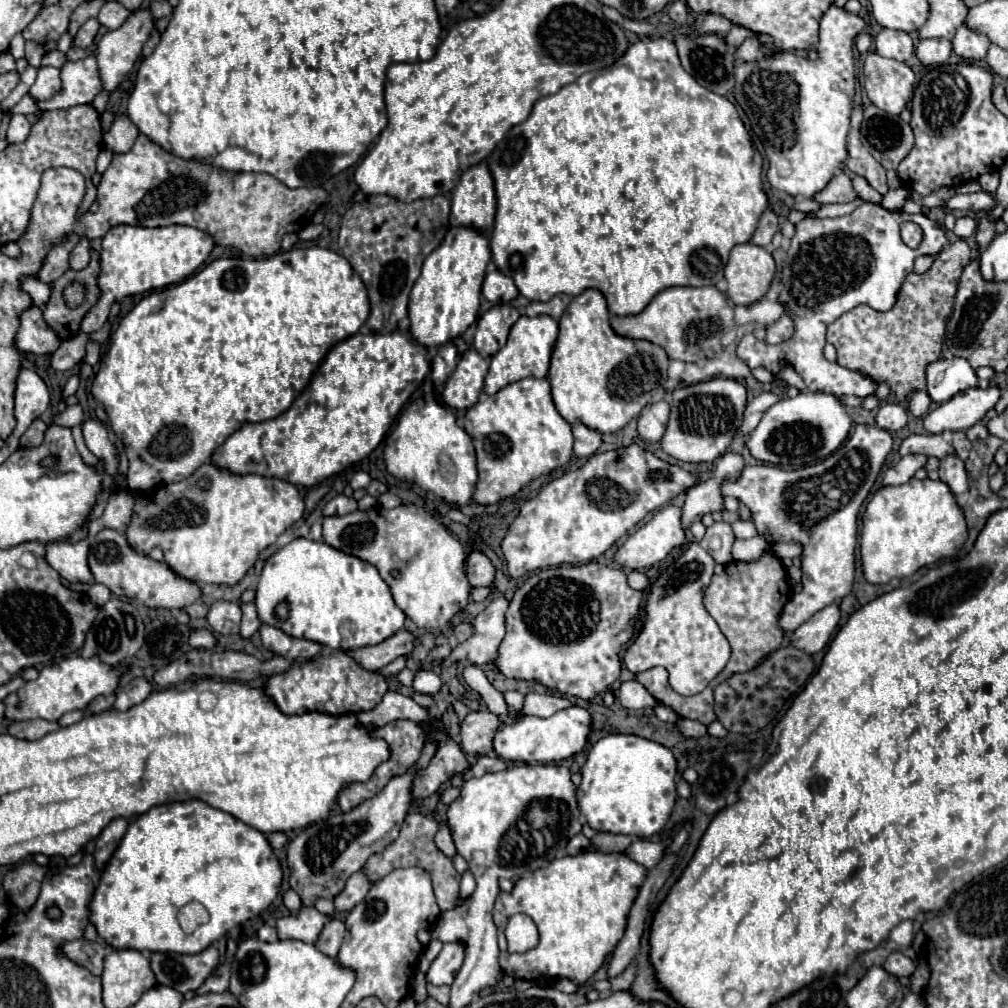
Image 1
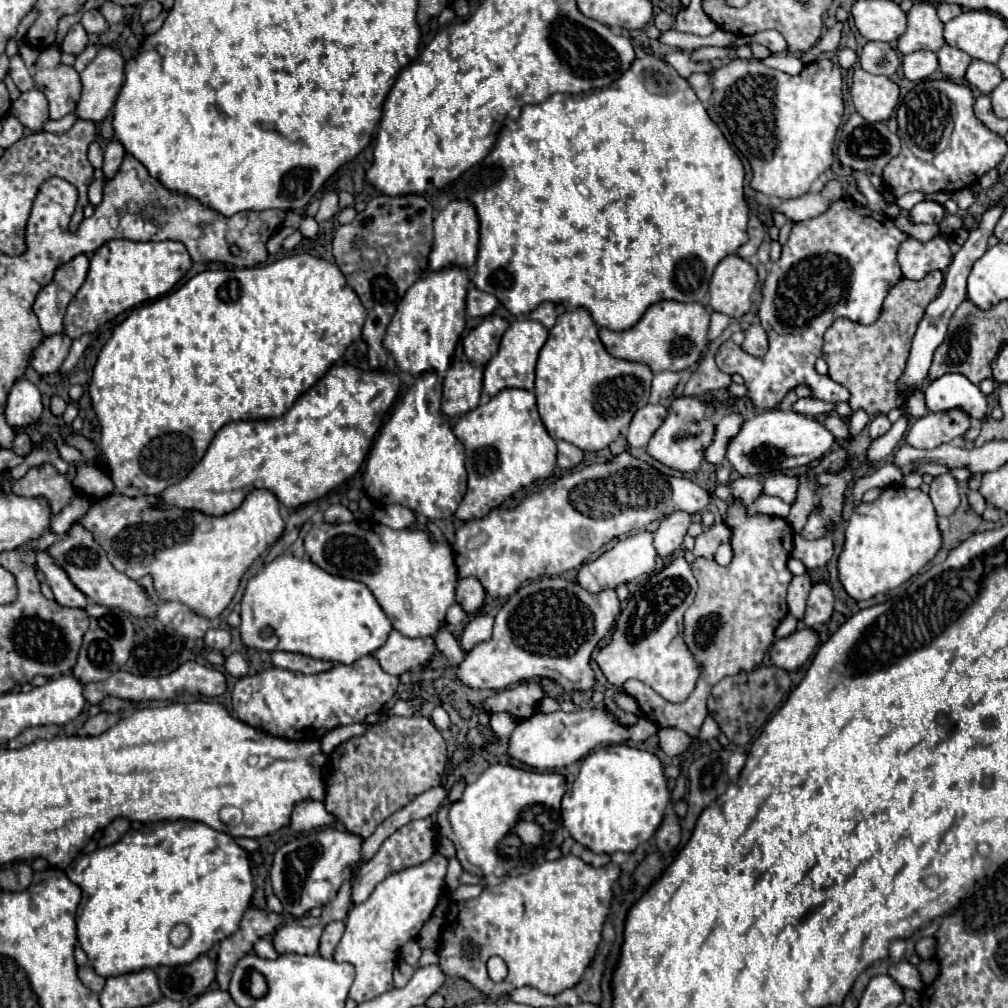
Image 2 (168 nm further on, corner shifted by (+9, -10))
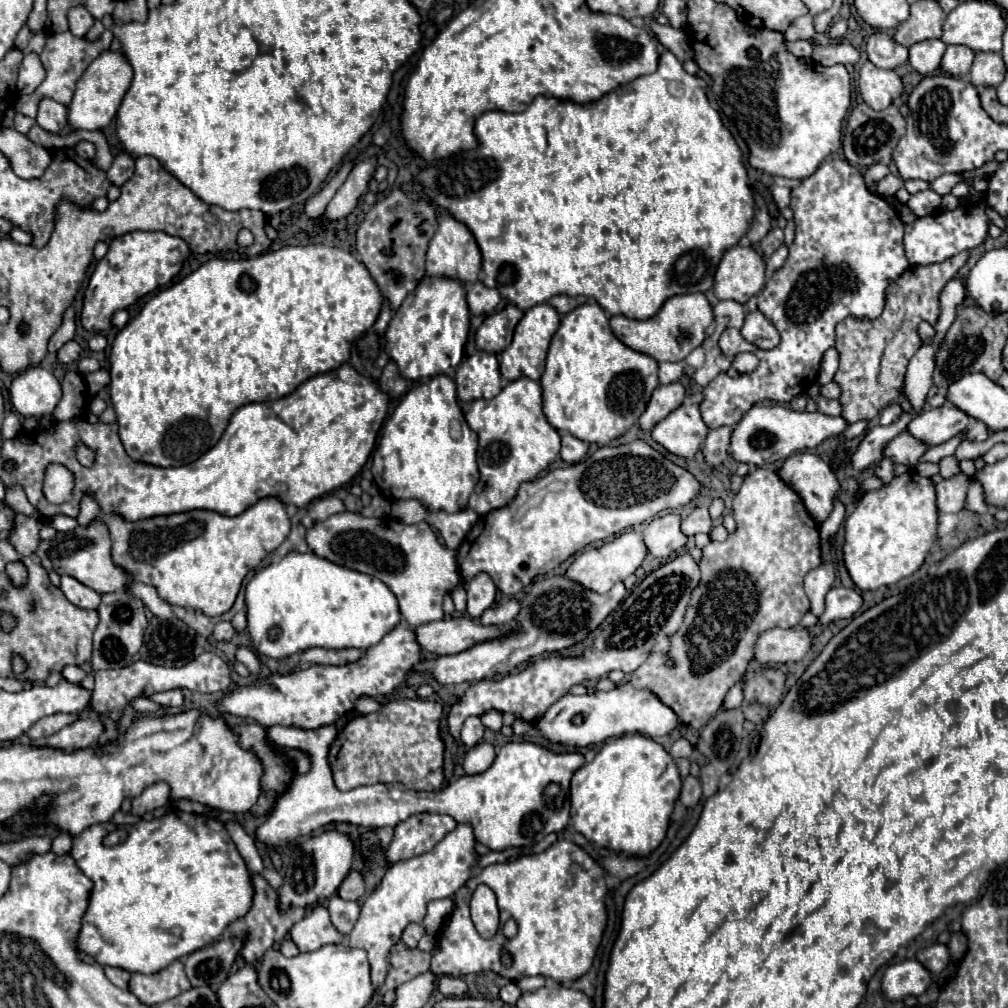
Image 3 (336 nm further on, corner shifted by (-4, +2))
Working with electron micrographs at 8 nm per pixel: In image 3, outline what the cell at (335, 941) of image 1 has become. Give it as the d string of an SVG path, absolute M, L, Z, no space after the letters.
M334 894L330 900L328 900L328 912L330 912L330 918L332 918L332 924L334 928L340 932L340 934L350 934L350 930L354 928L356 920L358 920L358 914L360 914L360 906L356 902L346 902L342 900L338 894Z

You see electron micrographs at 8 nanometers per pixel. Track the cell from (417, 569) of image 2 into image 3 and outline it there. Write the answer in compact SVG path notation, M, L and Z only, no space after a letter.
M340 512L324 522L314 524L306 542L314 554L380 578L398 598L400 612L412 628L442 620L442 600L462 584L456 550L442 546L426 522L404 524L394 518L366 518L358 512Z

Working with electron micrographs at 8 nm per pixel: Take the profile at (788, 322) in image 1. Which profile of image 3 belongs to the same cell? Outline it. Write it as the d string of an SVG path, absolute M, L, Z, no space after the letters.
M754 310L754 312L750 312L746 316L746 322L744 322L744 326L742 326L740 332L752 344L756 344L762 338L770 338L770 340L774 340L774 344L780 342L778 330L774 328L774 324L760 310Z

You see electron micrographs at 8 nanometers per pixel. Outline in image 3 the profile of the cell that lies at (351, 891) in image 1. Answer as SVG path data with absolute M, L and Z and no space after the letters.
M422 812L410 816L394 828L394 838L384 852L386 862L396 864L430 852L452 828L456 828L456 822L446 814Z

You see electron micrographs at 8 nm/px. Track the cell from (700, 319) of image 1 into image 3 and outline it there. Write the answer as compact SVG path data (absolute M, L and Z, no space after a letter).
M678 294L668 298L660 312L648 320L630 320L626 316L612 316L610 326L618 340L636 352L652 356L656 362L682 362L706 338L706 328L714 322L712 304L706 294Z

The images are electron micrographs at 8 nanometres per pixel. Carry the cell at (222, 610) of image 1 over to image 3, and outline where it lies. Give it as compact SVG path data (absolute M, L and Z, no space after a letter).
M218 622L212 636L214 636L214 640L220 642L220 640L232 640L234 634L236 634L236 630L234 630L234 626L230 622Z

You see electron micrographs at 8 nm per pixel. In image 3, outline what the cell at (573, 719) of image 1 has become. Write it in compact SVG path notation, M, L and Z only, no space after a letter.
M630 682L616 686L610 692L596 692L592 696L562 696L548 712L536 722L538 732L542 738L554 744L570 746L570 748L584 748L590 744L600 744L606 738L622 736L628 732L638 732L650 738L666 736L678 726L678 716L660 702L656 694L650 690L636 690Z

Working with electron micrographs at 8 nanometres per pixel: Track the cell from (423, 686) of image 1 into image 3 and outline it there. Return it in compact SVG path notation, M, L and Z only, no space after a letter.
M360 698L358 702L356 702L356 712L358 714L372 714L372 712L378 712L382 708L382 704L380 702L376 702L374 698Z

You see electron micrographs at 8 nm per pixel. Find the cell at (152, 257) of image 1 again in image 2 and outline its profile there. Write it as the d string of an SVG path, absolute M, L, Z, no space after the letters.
M111 240L107 244L103 244L91 258L91 266L87 272L87 278L83 282L83 286L79 288L79 292L73 296L67 314L65 314L65 334L71 336L71 340L95 332L101 324L113 320L117 314L147 302L147 300L155 300L163 294L167 294L169 290L173 290L173 286L179 282L179 278L191 268L191 256L187 252L187 248L179 242L133 242L133 240Z

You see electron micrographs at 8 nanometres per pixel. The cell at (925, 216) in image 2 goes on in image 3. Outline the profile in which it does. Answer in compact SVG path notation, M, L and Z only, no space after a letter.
M924 190L924 192L918 192L918 194L912 194L910 200L908 200L908 206L910 210L916 214L916 216L930 216L930 214L936 214L942 206L942 196L936 194L934 190Z

